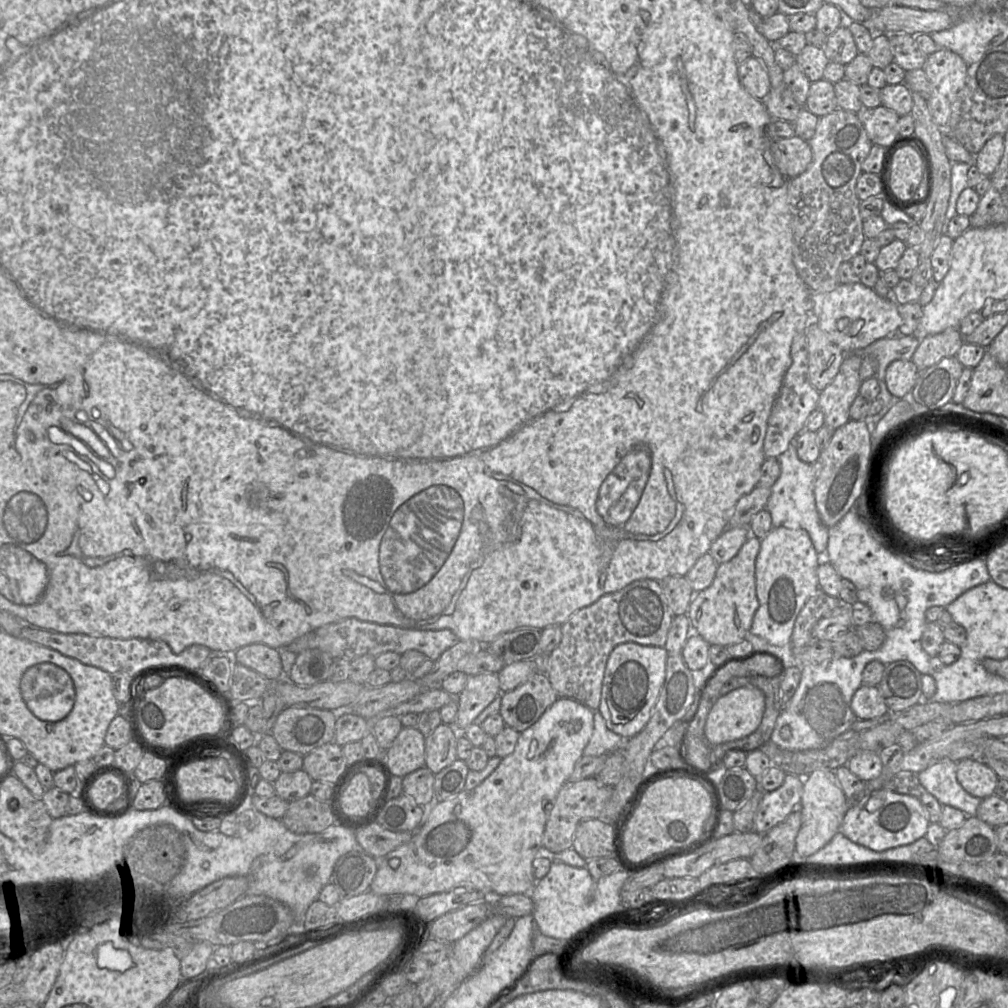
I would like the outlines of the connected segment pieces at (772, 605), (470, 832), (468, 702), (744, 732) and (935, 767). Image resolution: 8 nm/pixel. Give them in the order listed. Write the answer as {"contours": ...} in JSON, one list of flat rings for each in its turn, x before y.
{"contours":[[[772,528,761,539,755,562,756,595,759,607,749,632,774,646,783,647,789,644,798,614,819,588,817,568,821,562,822,559,805,530]],[[558,698,540,718,529,728,520,733,515,750,512,754,501,759,498,767,478,786,472,790,463,789,451,799,439,802,433,806,426,822,419,827,413,838,406,844,391,851,377,860,377,872,370,886,370,890,377,895,415,895,426,897,436,893,448,892,457,887,473,888,484,892,490,897,502,897,510,894,528,894,536,884,533,875,532,863,545,849,542,846,542,837,548,815,554,805,562,786,568,781,576,762,583,756,583,750,589,742,594,727,594,711,584,704,570,699]],[[498,674,469,676,465,688,456,697,458,710,454,728,463,732,500,692]],[[744,686,720,697,710,710,704,737,711,745,743,739,760,725,765,711,764,693]],[[941,759,917,774,920,784,942,806,959,809,966,816,975,816,982,799,966,792,956,778,957,762]]]}

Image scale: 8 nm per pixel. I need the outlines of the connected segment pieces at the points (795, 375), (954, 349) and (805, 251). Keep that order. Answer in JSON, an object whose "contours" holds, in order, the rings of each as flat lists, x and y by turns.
{"contours":[[[805,332,798,333,791,345,791,365,786,371,780,392,768,419,763,451,766,458,777,458,784,453,791,441,805,428,810,414,818,409,820,392,815,389,808,376,808,350]],[[948,328,941,333,922,337,912,356,918,370,925,370,945,357,956,356,964,343,958,328]],[[836,109,819,117,812,138,807,141,812,151,812,161,799,176,788,180,788,200,793,233,793,262,798,275,813,293,833,290,838,284,838,269,843,262,850,261,860,252,865,239,863,219,855,189,862,173,861,165,873,145,857,113]]]}

